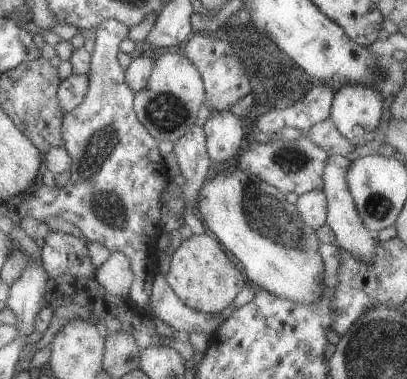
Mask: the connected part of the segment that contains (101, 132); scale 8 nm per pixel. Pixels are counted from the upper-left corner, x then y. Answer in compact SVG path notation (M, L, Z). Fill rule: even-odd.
M102 20L95 28L94 49L90 54L90 65L86 77L88 87L79 107L66 112L62 120L62 147L72 159L70 176L62 187L48 187L39 184L33 194L16 207L20 219L31 216L43 221L50 216L59 216L74 224L86 242L95 241L108 248L110 252L123 253L129 259L132 270L132 283L128 290L127 300L139 310L147 312L150 304L149 295L154 276L158 272L155 242L162 233L160 224L160 194L167 186L169 176L163 168L163 158L157 149L158 141L137 120L133 110L134 92L127 86L124 71L117 61L119 43L127 38L128 28L118 20Z

